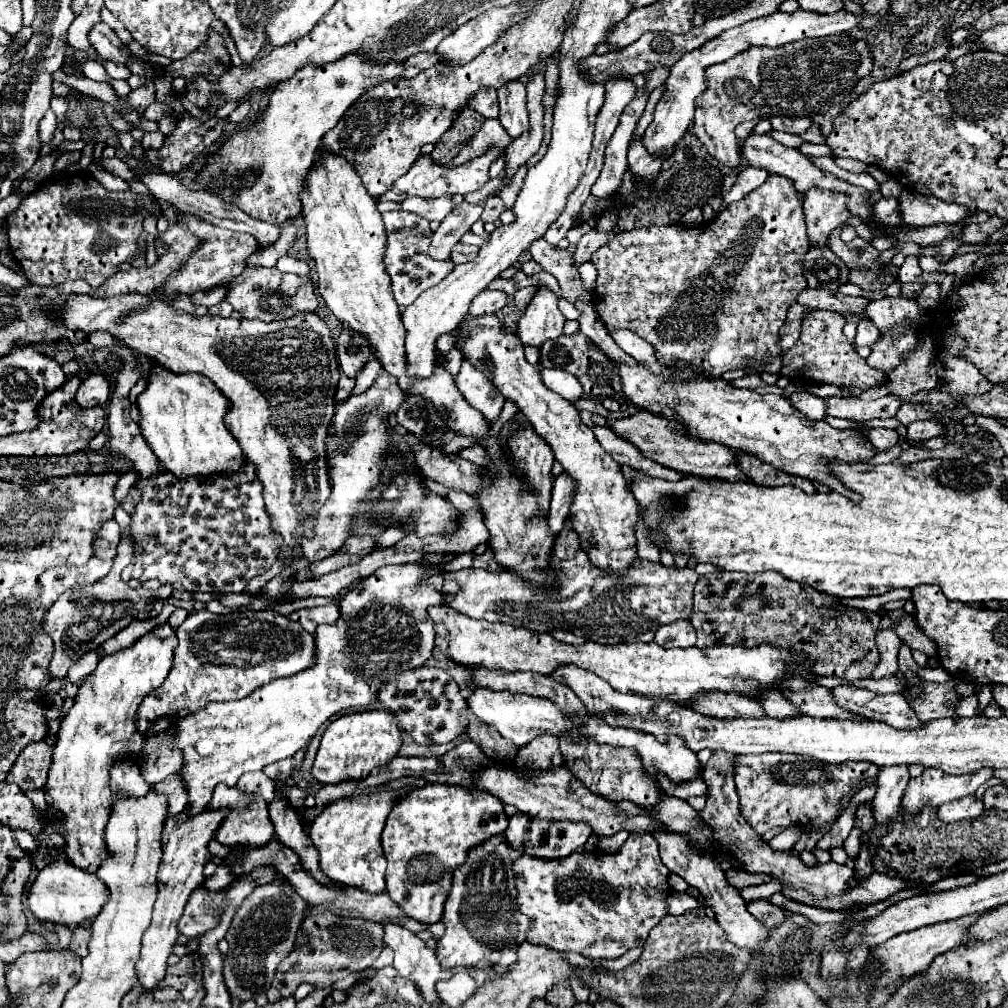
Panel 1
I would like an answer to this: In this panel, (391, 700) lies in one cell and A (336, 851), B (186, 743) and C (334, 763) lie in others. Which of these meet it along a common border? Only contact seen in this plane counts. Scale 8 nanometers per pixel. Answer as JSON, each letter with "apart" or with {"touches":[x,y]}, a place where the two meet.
{"A":"apart","B":{"touches":[397,678]},"C":{"touches":[395,719]}}

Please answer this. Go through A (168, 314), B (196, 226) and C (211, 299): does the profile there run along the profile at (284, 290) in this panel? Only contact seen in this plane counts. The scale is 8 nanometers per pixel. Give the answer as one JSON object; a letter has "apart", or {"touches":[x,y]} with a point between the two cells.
{"A":{"touches":[277,320]},"B":{"touches":[237,275]},"C":{"touches":[227,291]}}

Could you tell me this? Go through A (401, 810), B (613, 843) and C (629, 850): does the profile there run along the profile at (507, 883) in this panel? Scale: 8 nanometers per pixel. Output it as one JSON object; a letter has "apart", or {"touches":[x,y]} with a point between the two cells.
{"A":{"touches":[460,865]},"B":"apart","C":{"touches":[516,897]}}

